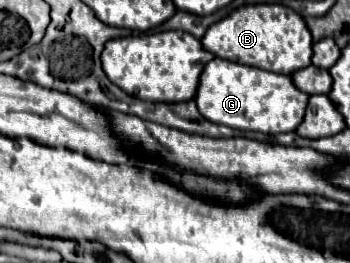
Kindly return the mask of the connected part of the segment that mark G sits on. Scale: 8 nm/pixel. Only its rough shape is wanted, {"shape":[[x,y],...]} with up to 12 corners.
{"shape":[[215,57],[195,97],[207,121],[295,131],[309,95],[289,75]]}

